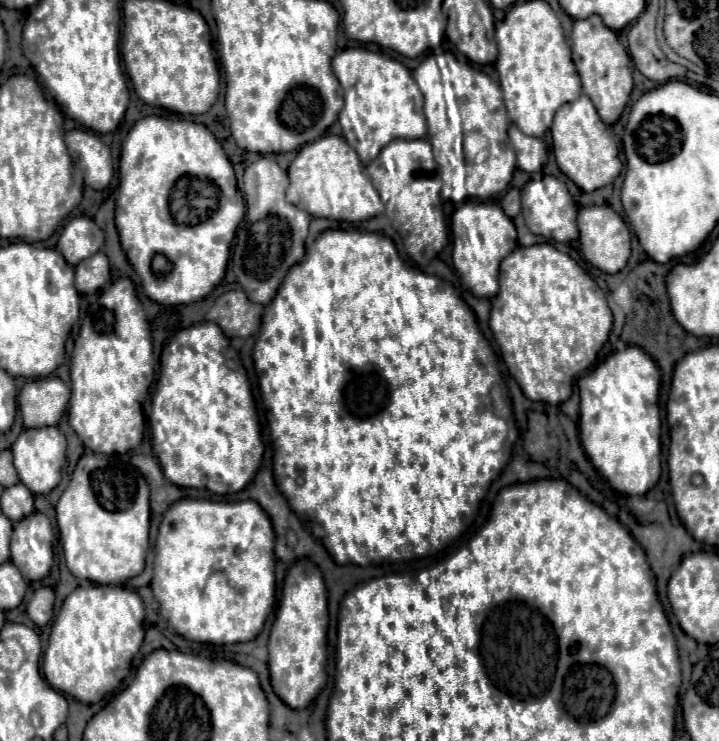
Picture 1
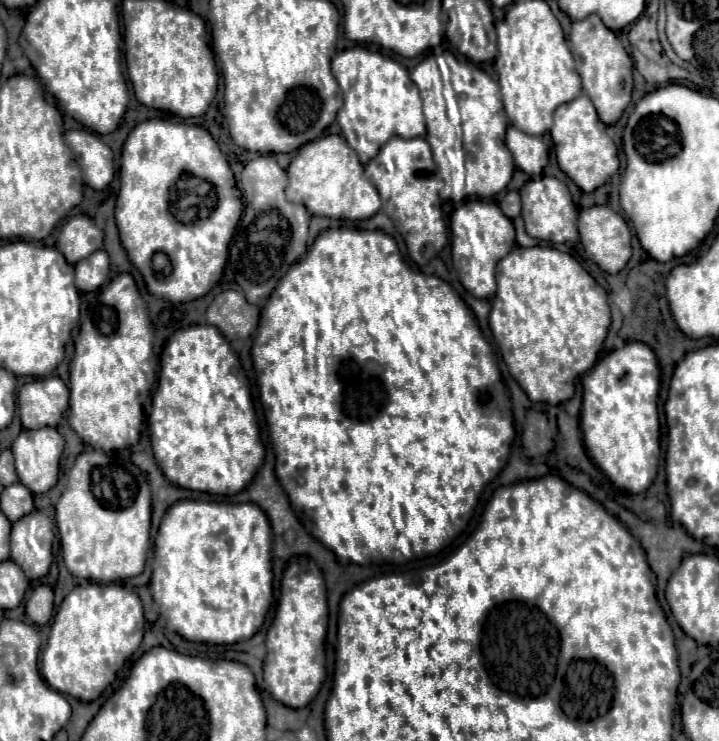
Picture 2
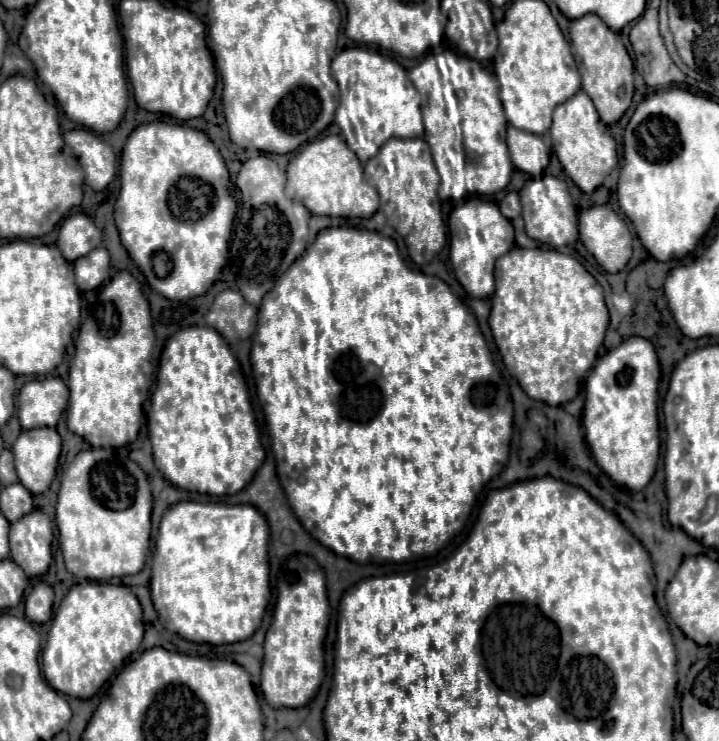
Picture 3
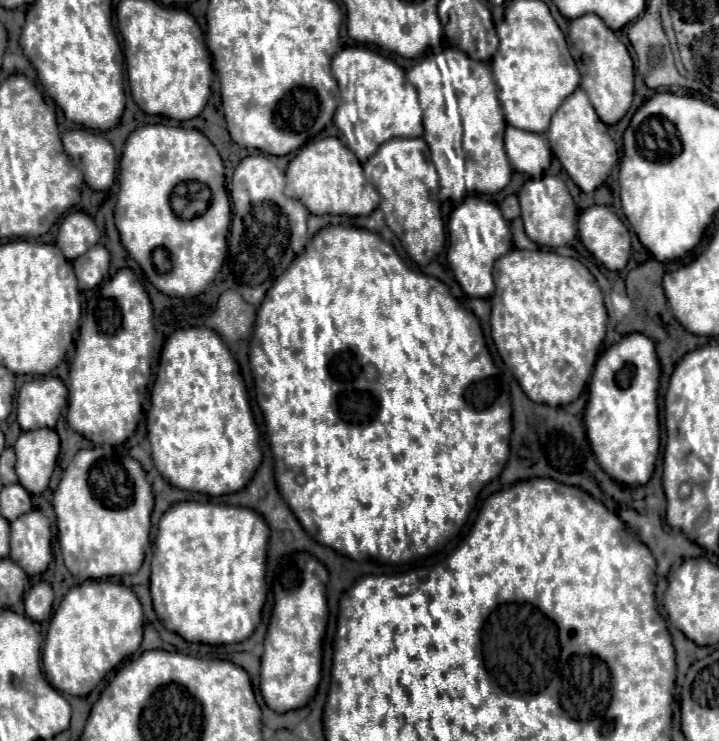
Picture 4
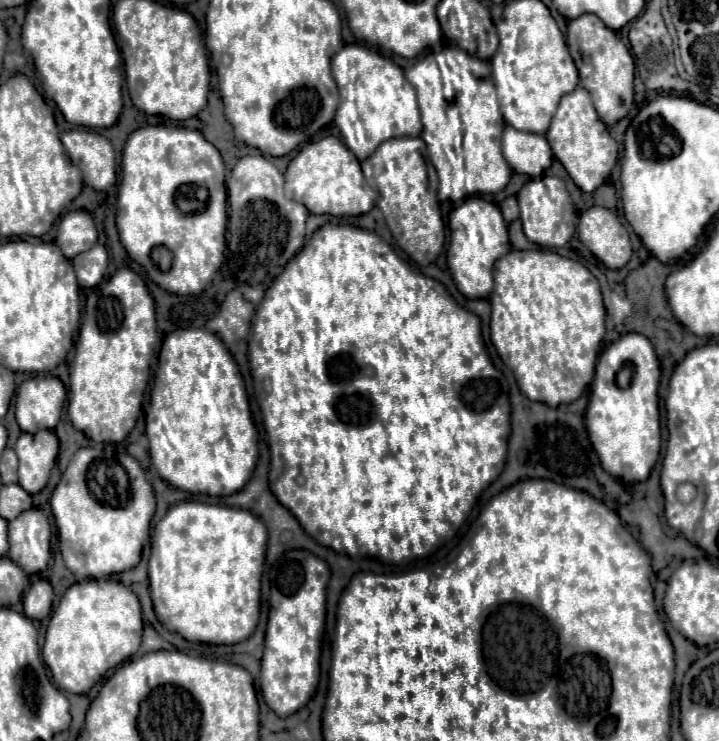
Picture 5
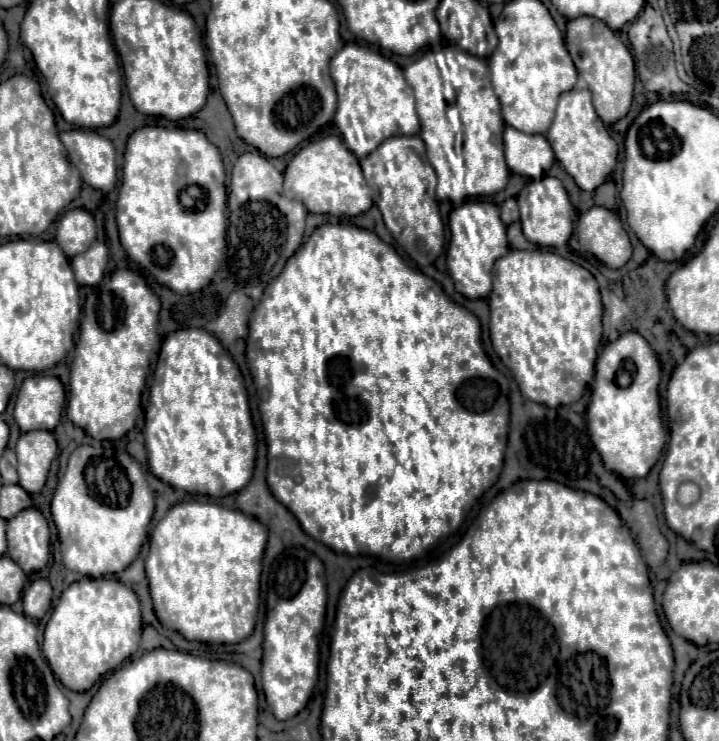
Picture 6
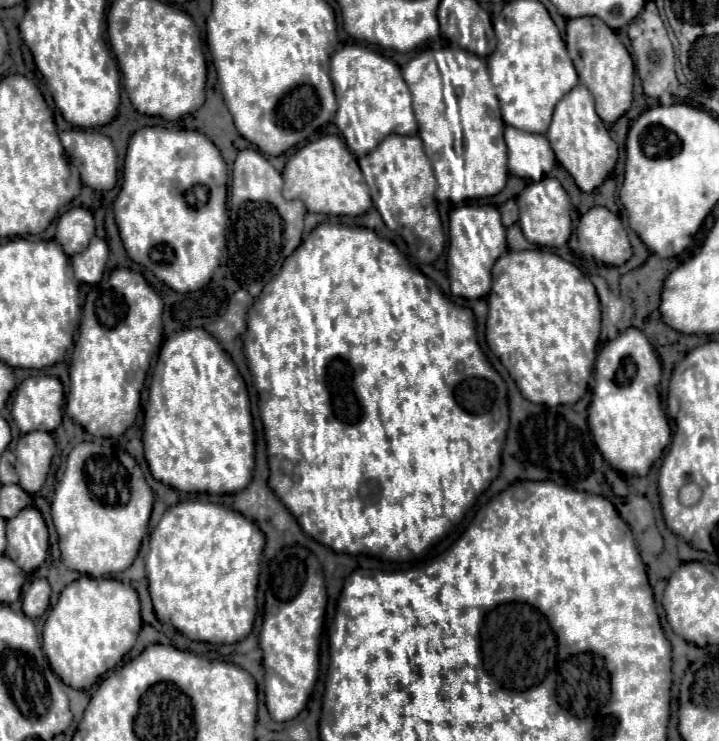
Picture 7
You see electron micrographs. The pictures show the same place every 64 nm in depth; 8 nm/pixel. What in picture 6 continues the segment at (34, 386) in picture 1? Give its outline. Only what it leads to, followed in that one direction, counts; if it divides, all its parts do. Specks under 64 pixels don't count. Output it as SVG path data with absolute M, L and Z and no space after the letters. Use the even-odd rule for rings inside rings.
M30 376L18 390L14 420L22 432L52 432L62 418L65 404L66 392L56 376Z

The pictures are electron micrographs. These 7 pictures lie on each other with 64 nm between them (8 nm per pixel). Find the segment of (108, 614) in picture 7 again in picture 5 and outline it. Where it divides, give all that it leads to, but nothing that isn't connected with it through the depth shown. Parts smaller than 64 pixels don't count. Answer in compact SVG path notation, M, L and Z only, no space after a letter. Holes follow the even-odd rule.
M82 580L60 598L50 624L42 658L56 684L66 692L86 694L110 668L130 658L142 638L142 610L136 594L116 580Z

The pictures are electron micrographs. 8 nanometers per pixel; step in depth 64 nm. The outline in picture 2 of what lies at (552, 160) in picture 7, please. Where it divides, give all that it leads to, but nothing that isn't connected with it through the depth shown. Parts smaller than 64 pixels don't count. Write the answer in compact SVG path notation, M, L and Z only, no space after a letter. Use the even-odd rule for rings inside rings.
M514 126L506 132L508 150L514 156L516 168L524 170L530 176L540 176L544 166L548 164L548 148L538 136L530 136Z

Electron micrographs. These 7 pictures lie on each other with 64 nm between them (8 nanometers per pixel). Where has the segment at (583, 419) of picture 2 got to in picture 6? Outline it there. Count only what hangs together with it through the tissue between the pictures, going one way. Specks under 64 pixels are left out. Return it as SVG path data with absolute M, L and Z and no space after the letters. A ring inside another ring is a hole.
M624 332L598 356L586 422L590 438L608 470L626 480L644 478L658 462L666 444L666 428L660 416L658 384L660 362L656 352L638 332Z

